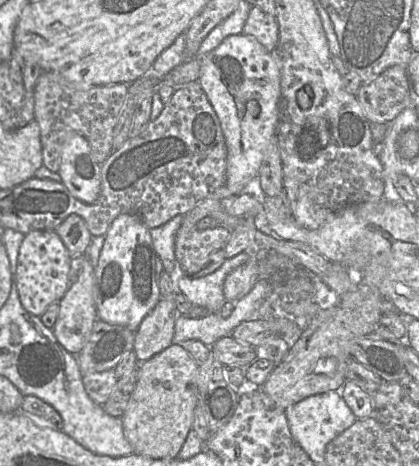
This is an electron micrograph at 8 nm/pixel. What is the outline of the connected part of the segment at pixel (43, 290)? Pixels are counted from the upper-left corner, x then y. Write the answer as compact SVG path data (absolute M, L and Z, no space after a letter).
M32 230L25 234L17 259L16 283L20 302L29 313L41 316L50 304L61 300L71 285L70 264L69 251L55 230Z

